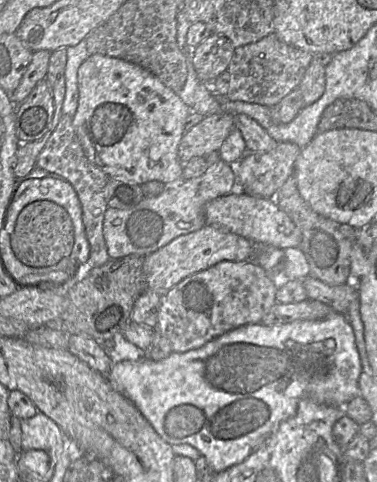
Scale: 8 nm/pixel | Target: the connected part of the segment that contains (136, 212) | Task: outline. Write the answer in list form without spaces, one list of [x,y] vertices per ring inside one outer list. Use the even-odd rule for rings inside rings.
[[[234,127],[218,153],[220,160],[196,178],[180,180],[166,185],[158,196],[145,196],[135,207],[117,209],[108,207],[103,222],[103,235],[111,259],[129,255],[146,256],[167,245],[178,236],[197,231],[206,226],[205,206],[211,200],[235,192],[237,189],[236,164],[247,153],[241,131]]]

